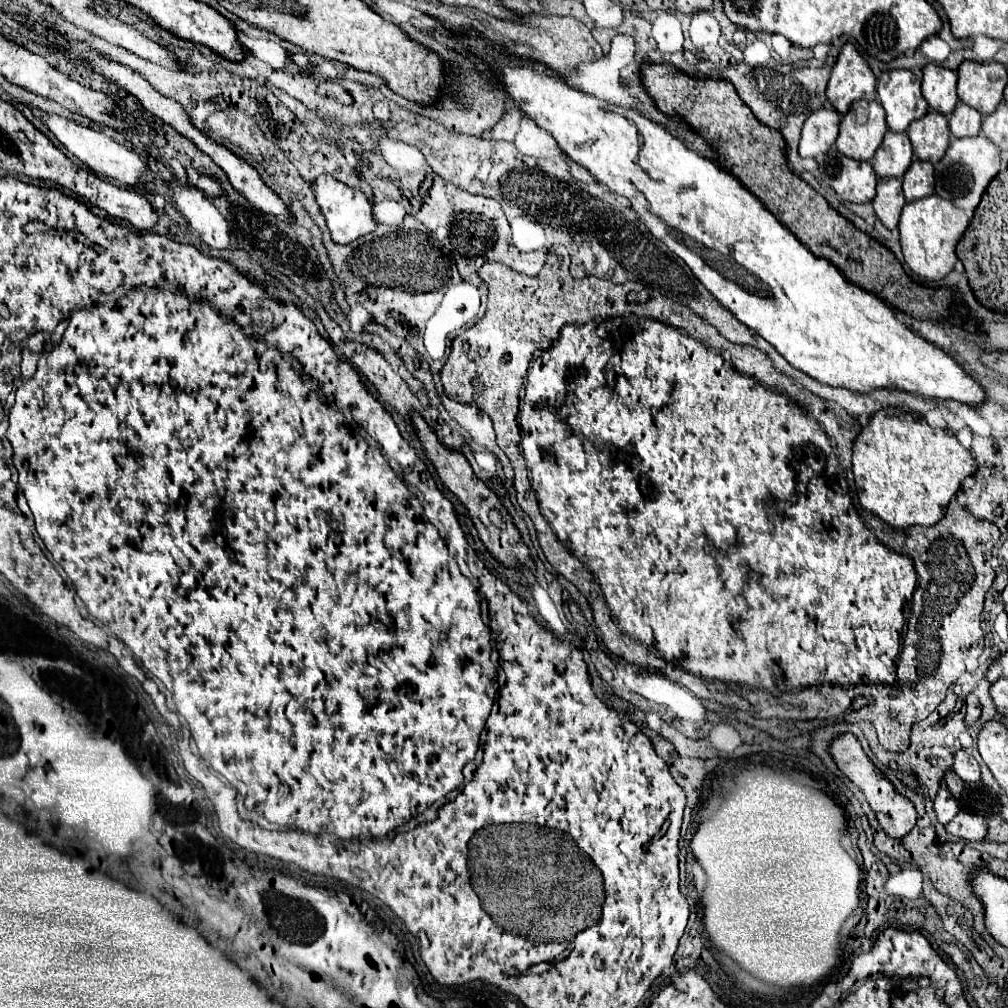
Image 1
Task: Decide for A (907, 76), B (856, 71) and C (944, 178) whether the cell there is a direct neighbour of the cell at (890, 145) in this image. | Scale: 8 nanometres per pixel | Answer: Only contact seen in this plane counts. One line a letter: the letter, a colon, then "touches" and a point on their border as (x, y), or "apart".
A: touches (897, 131)
B: apart
C: apart

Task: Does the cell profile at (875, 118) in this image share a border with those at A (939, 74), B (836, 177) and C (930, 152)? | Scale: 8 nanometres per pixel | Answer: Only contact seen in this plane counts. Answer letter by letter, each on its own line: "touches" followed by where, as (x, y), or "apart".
A: apart
B: touches (850, 157)
C: apart

